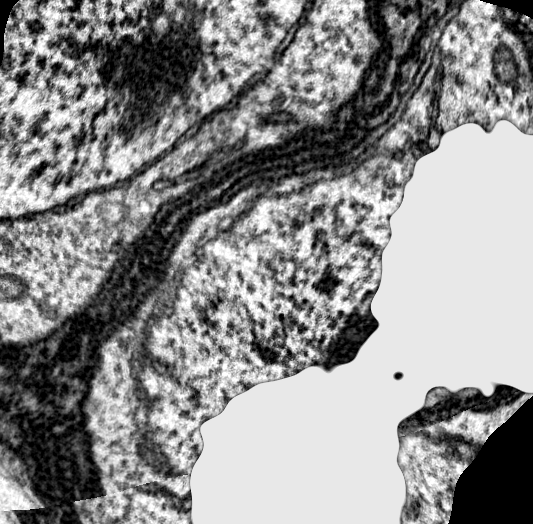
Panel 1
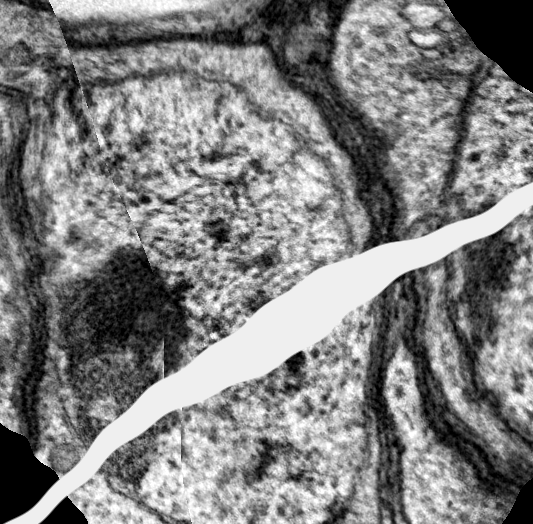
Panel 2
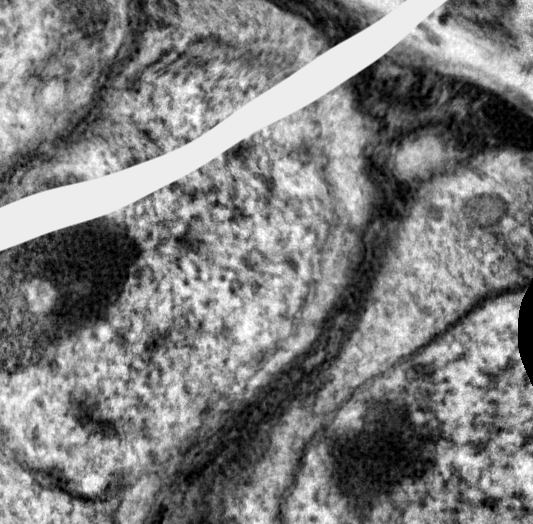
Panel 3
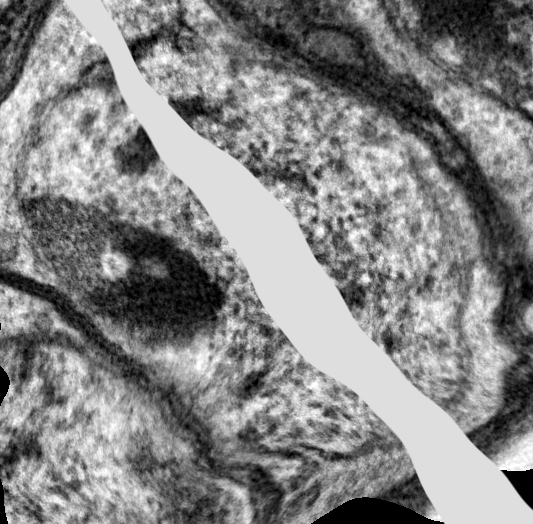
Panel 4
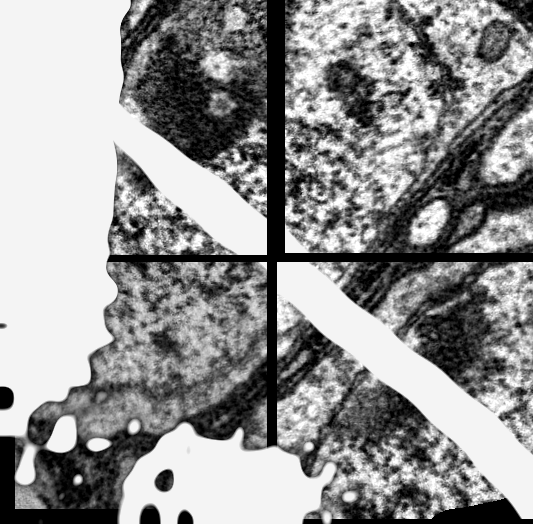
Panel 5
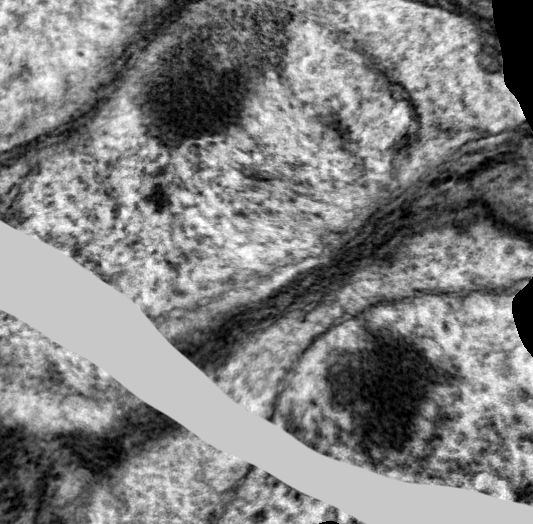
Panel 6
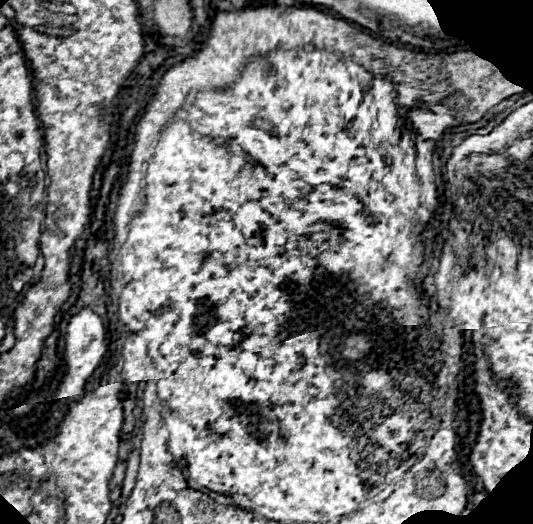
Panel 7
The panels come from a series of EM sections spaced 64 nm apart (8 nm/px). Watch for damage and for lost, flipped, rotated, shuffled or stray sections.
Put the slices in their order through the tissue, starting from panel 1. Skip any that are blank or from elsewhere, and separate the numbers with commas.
1, 6, 3, 4, 5, 7, 2

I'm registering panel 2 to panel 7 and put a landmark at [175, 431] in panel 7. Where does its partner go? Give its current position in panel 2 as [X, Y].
[344, 478]

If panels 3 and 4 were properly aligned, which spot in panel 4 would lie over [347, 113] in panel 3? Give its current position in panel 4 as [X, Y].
[491, 371]

